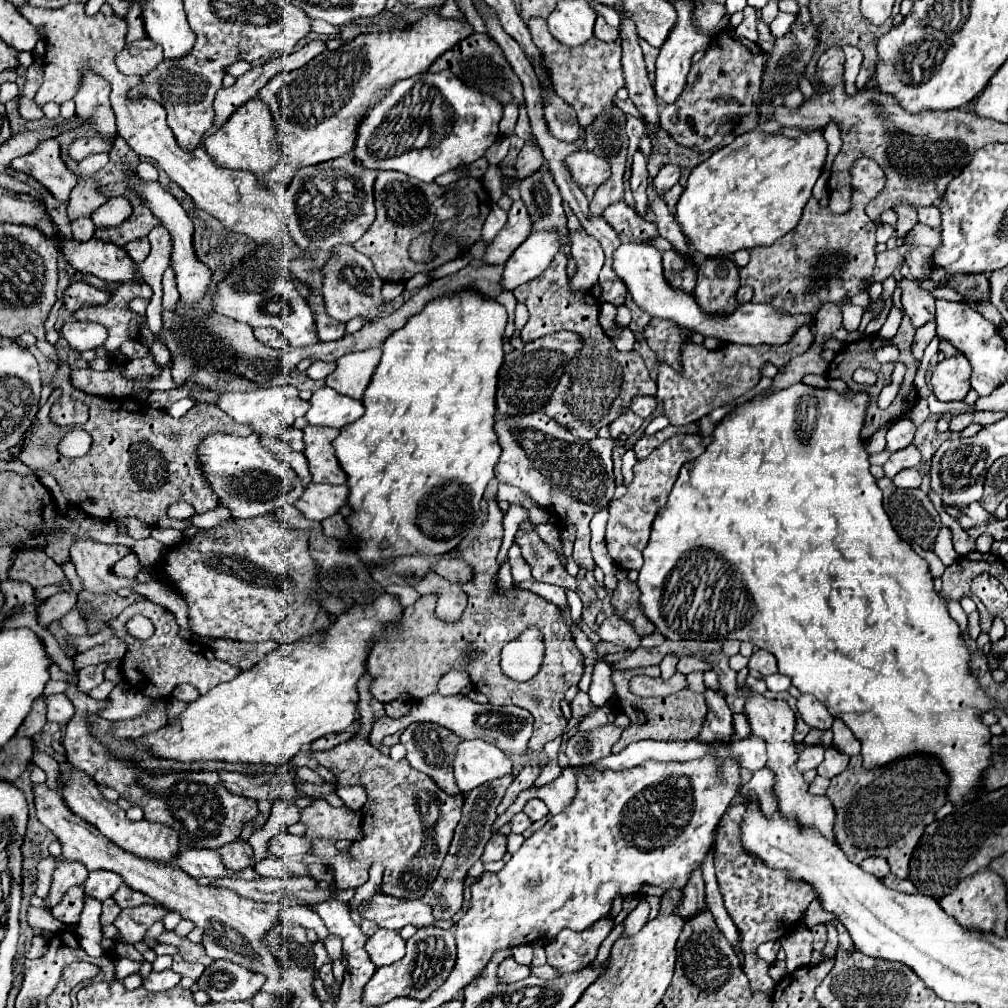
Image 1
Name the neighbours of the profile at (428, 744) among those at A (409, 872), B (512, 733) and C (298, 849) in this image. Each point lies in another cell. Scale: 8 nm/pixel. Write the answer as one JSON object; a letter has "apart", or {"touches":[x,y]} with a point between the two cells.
{"A":{"touches":[417,769]},"B":{"touches":[435,723]},"C":"apart"}

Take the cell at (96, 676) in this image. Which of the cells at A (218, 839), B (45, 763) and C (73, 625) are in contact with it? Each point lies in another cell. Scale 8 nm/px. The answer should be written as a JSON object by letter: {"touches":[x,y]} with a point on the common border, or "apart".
{"A":{"touches":[80,689]},"B":"apart","C":"apart"}

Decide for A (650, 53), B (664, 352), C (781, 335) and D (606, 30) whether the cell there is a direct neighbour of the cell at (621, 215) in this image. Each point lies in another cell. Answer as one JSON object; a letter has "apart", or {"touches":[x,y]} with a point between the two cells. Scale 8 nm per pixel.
{"A":"apart","B":"apart","C":{"touches":[632,240]},"D":"apart"}

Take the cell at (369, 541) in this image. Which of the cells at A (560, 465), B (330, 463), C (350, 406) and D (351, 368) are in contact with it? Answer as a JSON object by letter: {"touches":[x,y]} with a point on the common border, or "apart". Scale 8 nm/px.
{"A":{"touches":[498,445]},"B":{"touches":[337,458]},"C":{"touches":[356,419]},"D":{"touches":[373,372]}}

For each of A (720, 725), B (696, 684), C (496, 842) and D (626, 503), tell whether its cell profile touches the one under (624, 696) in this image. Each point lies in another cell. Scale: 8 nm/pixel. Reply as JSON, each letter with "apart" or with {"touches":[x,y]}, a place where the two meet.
{"A":{"touches":[704,717]},"B":{"touches":[694,691]},"C":"apart","D":"apart"}

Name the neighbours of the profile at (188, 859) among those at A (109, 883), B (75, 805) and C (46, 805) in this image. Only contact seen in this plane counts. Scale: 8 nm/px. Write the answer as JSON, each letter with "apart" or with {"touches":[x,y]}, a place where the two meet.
{"A":"apart","B":{"touches":[175,856]},"C":{"touches":[185,872]}}

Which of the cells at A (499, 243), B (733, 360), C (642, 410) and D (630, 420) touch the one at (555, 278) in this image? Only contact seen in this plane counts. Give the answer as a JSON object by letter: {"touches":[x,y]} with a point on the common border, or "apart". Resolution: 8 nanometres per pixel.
{"A":"apart","B":{"touches":[656,388]},"C":{"touches":[640,394]},"D":{"touches":[618,415]}}

